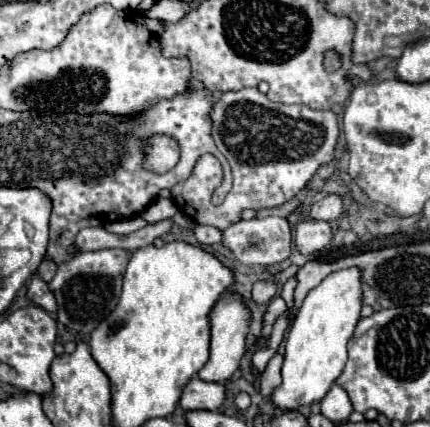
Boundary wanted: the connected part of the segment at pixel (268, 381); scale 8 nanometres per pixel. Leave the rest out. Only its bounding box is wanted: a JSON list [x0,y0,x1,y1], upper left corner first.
[261,353,283,395]

